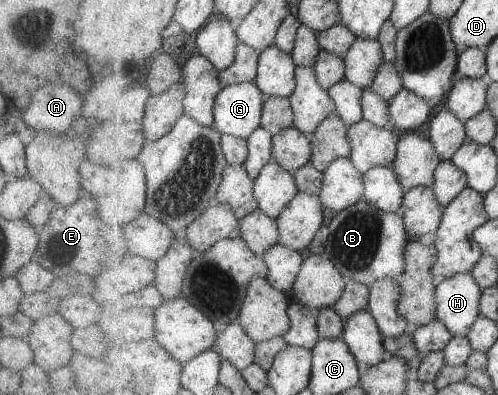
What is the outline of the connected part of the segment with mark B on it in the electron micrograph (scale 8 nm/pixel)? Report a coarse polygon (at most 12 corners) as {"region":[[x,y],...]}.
{"region":[[365,200],[333,218],[323,254],[346,280],[399,280],[401,213]]}

